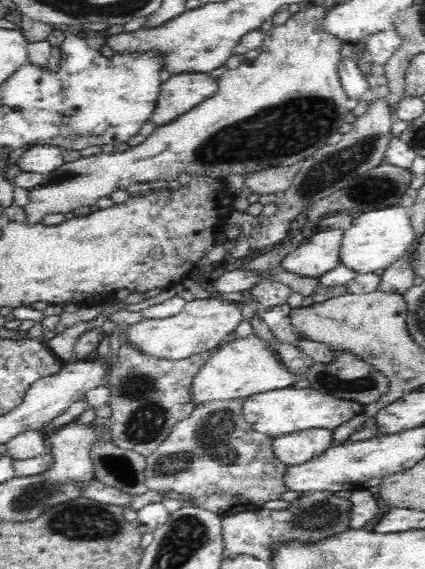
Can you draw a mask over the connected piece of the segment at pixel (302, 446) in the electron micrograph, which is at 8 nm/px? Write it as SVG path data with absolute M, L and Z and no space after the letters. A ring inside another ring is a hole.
M323 429L285 434L272 438L272 452L286 466L301 465L333 445L332 434Z

